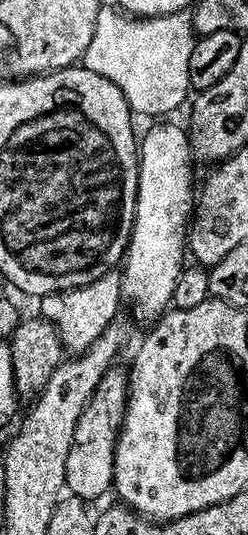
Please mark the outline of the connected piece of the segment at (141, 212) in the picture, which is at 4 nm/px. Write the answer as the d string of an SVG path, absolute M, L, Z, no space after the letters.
M170 121L153 122L148 132L143 132L138 143L140 172L138 173L138 189L136 190L136 216L132 222L132 236L128 242L128 250L122 260L120 276L120 294L125 300L132 302L132 315L138 322L148 325L157 317L169 310L174 293L174 285L178 285L178 277L186 266L186 240L190 230L190 220L194 215L194 187L192 191L192 141L187 130L184 131L176 123Z

